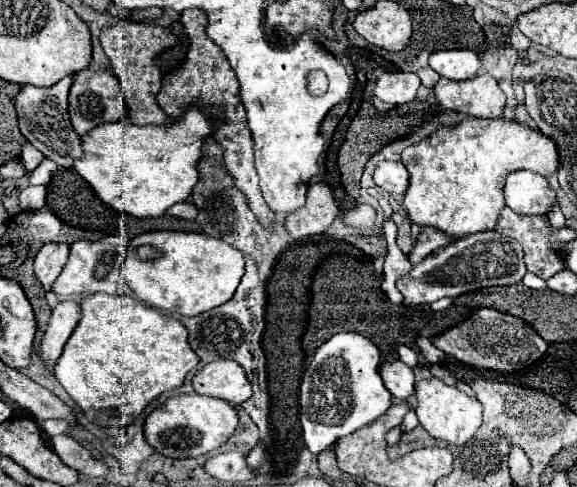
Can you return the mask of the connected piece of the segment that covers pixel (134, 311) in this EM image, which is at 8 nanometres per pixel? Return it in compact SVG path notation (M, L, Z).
M93 294L81 302L81 320L67 340L61 358L55 364L55 378L67 394L83 408L85 416L103 428L121 428L137 418L143 408L159 394L183 386L185 376L199 364L187 342L187 330L179 320L145 306L131 296Z

